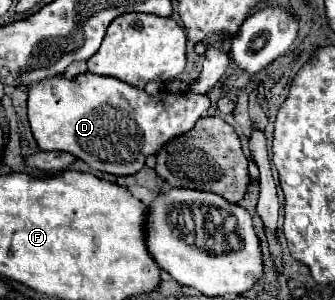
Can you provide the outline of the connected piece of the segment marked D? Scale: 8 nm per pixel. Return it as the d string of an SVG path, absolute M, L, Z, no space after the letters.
M90 72L74 80L48 78L30 86L28 92L28 120L40 150L68 152L90 168L116 176L130 176L142 170L150 154L194 128L208 110L208 96L192 92L148 96L144 90L118 78L94 76Z

